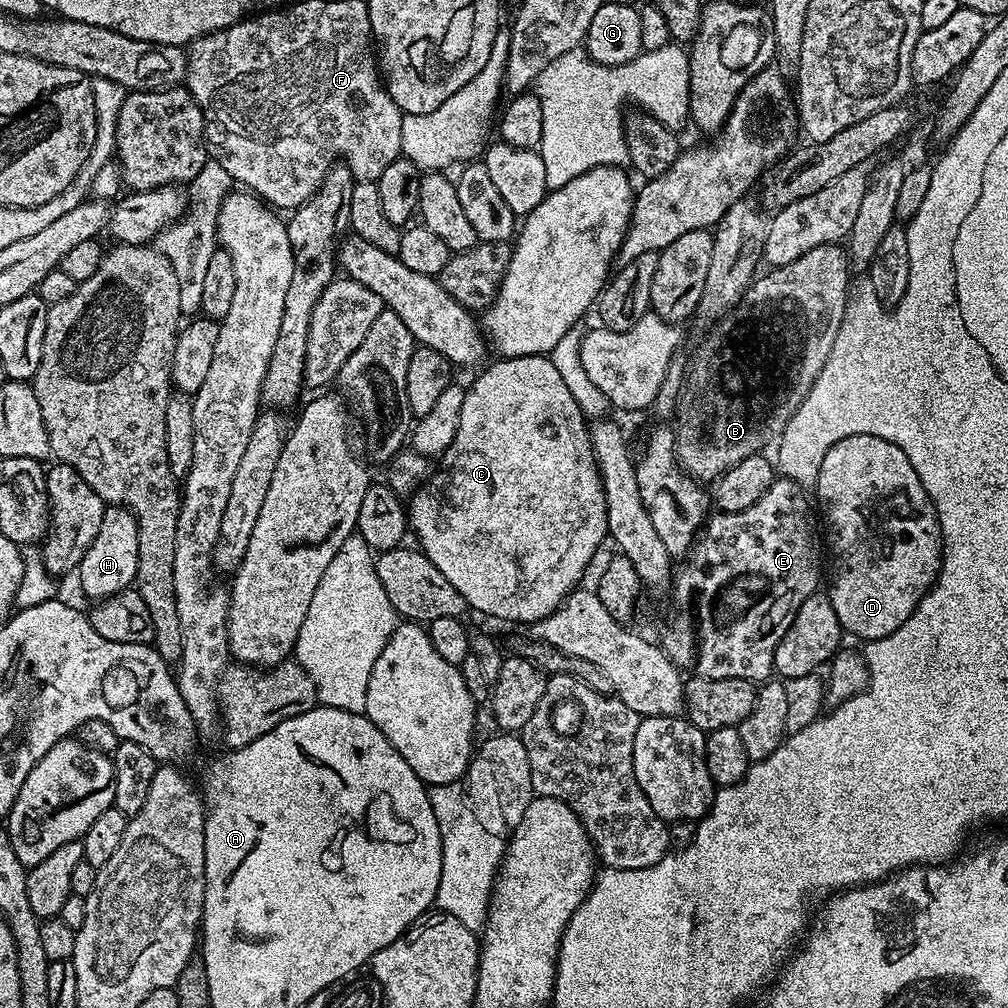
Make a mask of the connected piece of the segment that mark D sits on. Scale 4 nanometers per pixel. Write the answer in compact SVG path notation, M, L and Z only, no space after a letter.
M854 434L854 435L853 435L853 436L851 436L851 437L850 437L850 438L842 438L842 442L834 442L834 446L830 446L830 450L826 450L826 458L822 458L822 466L821 466L821 467L820 467L820 469L819 469L819 470L818 470L818 478L817 478L817 479L816 479L816 482L815 482L815 485L814 485L814 491L816 491L816 496L817 496L817 497L816 497L816 496L815 496L815 499L816 499L816 500L817 500L817 501L818 501L818 504L819 504L819 500L818 500L818 499L820 499L820 504L821 504L821 506L822 506L822 507L824 507L824 516L825 516L825 518L826 518L826 519L828 519L828 532L829 532L829 534L830 534L830 535L832 535L832 585L830 585L830 586L829 586L829 588L826 588L826 594L827 594L827 595L828 595L828 597L829 597L829 598L830 598L830 602L831 602L831 603L832 603L832 605L833 605L833 606L834 606L834 614L838 614L838 622L839 622L839 623L840 623L840 626L841 626L841 629L843 629L843 631L844 631L844 632L845 632L845 633L848 633L848 632L853 632L853 634L854 634L854 635L856 635L856 636L861 636L861 638L862 638L862 639L861 639L861 641L864 641L864 642L867 642L867 641L869 641L869 640L877 640L877 639L878 639L878 638L886 638L886 637L887 637L887 636L889 636L889 635L890 635L890 634L894 634L894 630L898 630L898 626L902 626L902 622L906 622L906 618L910 618L910 614L914 614L914 610L915 610L915 609L916 609L916 608L917 608L917 607L918 607L918 606L919 606L919 605L920 605L920 603L921 603L921 602L922 602L922 598L923 598L923 597L924 597L924 596L925 596L925 594L926 594L926 593L927 593L927 592L928 592L928 591L929 591L929 590L931 590L931 588L932 588L932 585L933 585L933 584L935 584L935 582L936 582L936 575L938 575L938 574L939 574L939 572L940 572L940 564L941 564L941 562L943 562L943 560L944 560L944 540L943 540L943 538L942 538L942 537L941 537L941 536L940 536L940 523L939 523L939 522L938 522L938 518L937 518L937 517L936 517L936 511L935 511L935 510L934 510L934 506L933 506L933 505L932 505L932 500L931 500L931 499L930 499L930 497L928 497L928 495L927 495L927 494L926 494L926 486L922 486L922 478L918 478L918 474L914 474L914 466L910 466L910 458L906 458L906 454L902 454L902 450L898 450L898 446L894 446L894 442L886 442L886 438L874 438L874 437L873 437L873 436L871 436L871 435L870 435L870 434Z

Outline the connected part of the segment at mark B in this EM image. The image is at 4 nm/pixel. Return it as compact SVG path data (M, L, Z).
M840 244L806 250L802 258L757 275L735 308L719 321L716 327L720 328L701 342L692 368L690 364L687 369L686 387L674 412L676 462L692 479L715 481L730 466L742 462L742 458L763 453L764 447L779 437L818 374L822 374L830 350L834 350L834 338L838 338L838 326L844 320L850 295L848 268L850 257Z

